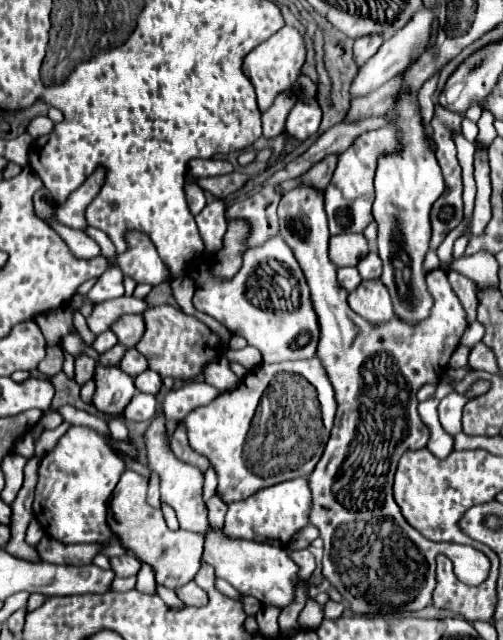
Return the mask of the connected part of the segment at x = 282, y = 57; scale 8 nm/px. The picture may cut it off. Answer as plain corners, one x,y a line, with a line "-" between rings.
284,26
282,30
278,30
272,38
268,38
266,42
262,42
254,52
250,52
246,58
244,58
244,74
250,76
254,88
256,88
256,94
258,94
258,106
260,110
268,110
274,102
274,98
284,92
284,90
290,90
292,84
296,82
296,78
300,76
300,68
304,64
304,58
306,58
306,50
304,50
304,40
302,36
290,28
290,26

